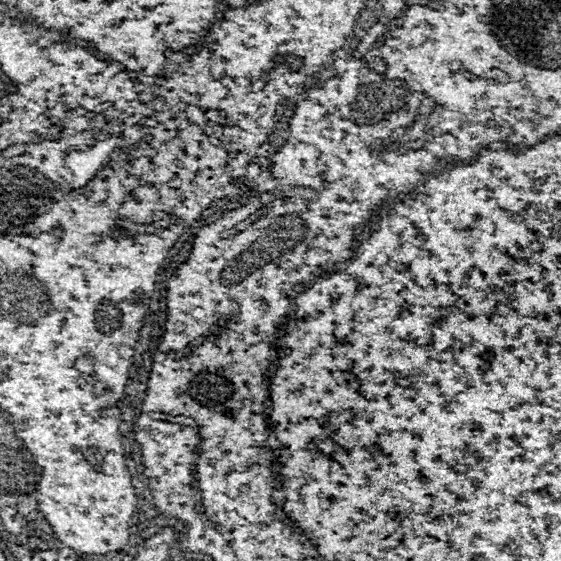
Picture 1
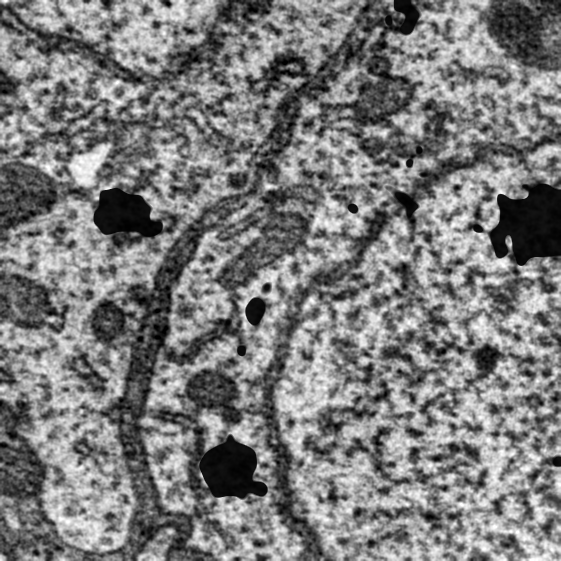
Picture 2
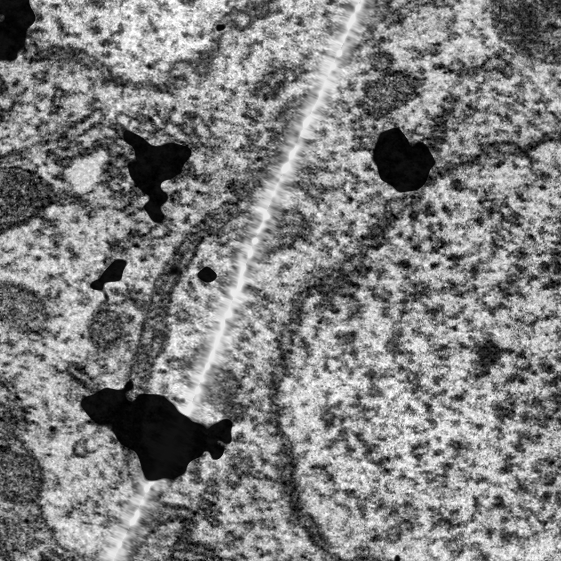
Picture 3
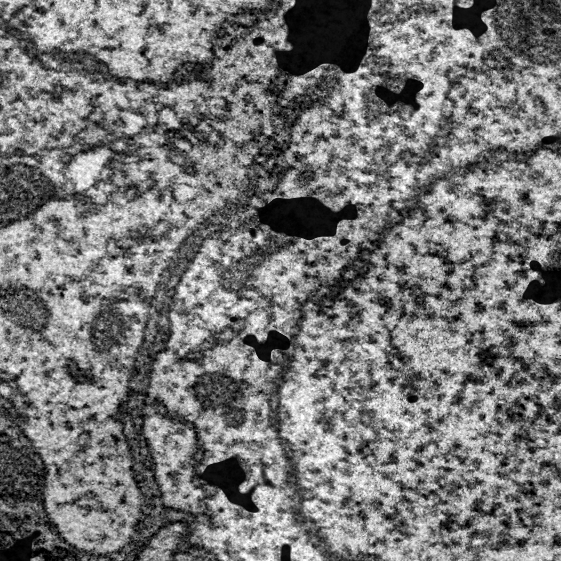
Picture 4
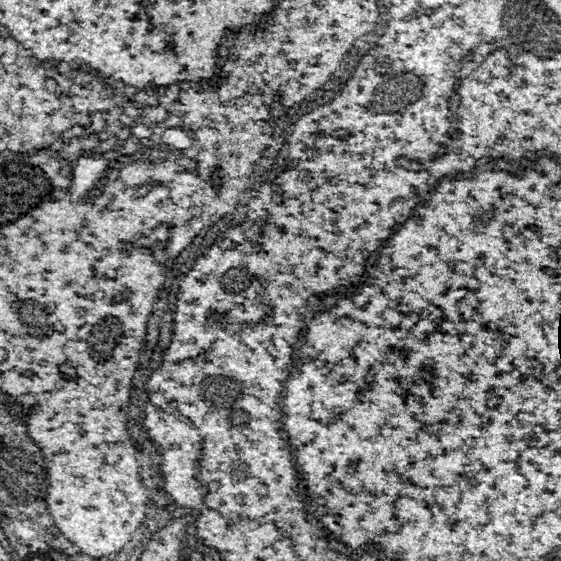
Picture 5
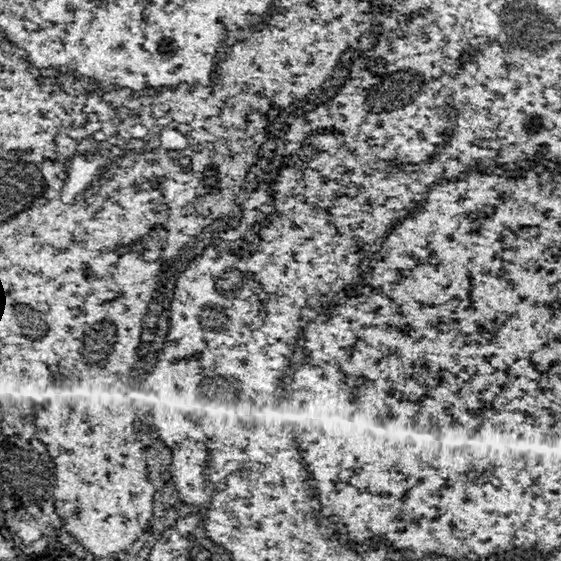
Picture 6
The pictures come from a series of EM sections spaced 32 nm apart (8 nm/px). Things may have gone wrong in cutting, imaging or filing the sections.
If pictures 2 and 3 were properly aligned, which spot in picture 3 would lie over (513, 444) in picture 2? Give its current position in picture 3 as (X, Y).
(515, 440)

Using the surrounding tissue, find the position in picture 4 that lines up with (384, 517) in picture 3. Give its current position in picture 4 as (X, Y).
(382, 521)

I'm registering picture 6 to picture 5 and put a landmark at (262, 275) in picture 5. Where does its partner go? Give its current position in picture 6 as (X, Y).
(256, 275)

